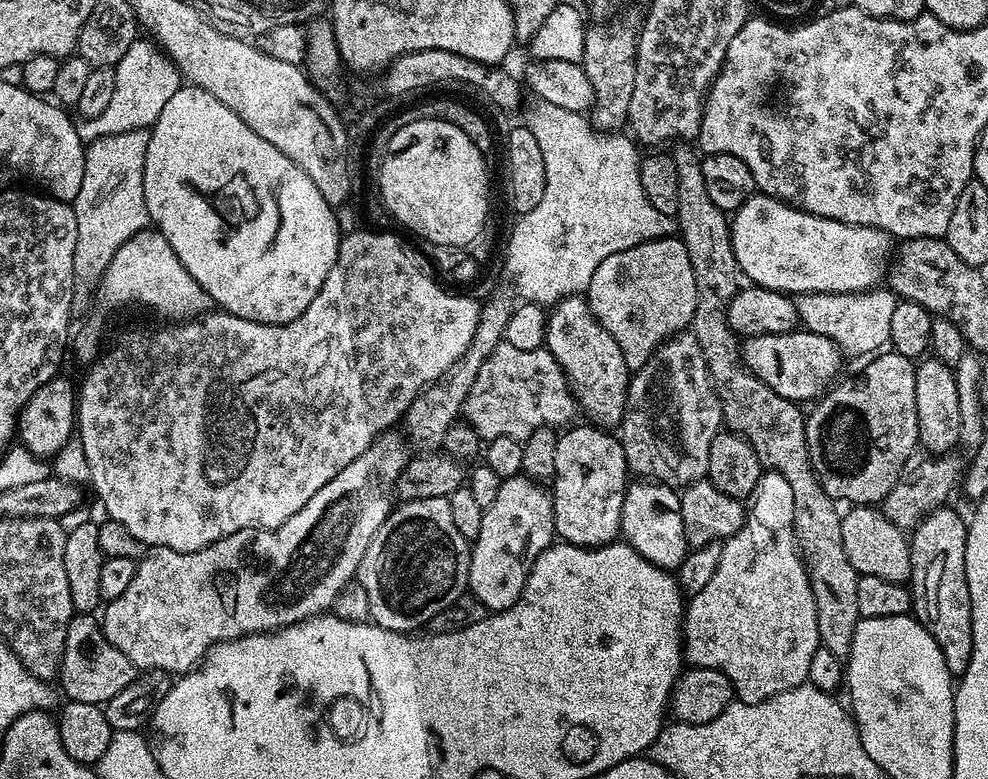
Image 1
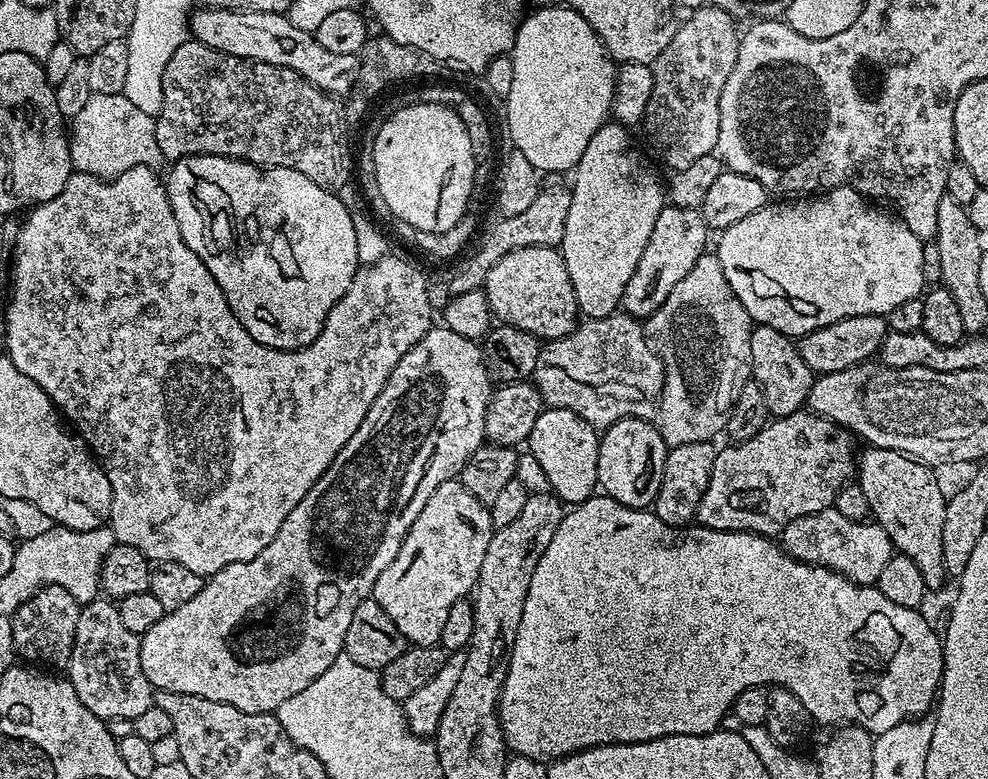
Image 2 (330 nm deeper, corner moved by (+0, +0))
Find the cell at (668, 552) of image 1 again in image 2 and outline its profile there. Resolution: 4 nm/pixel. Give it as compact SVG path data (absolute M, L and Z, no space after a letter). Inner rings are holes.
M627 416L603 429L598 446L596 479L603 495L622 502L627 508L651 509L662 482L662 466L666 466L668 449L659 427L647 420L639 420L637 416Z

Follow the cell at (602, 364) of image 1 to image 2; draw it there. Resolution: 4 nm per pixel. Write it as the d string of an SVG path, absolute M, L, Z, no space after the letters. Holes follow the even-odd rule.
M516 248L498 258L498 262L490 266L482 290L499 323L526 330L541 342L562 338L577 326L580 307L574 294L574 282L570 282L570 270L566 270L564 256L556 248Z

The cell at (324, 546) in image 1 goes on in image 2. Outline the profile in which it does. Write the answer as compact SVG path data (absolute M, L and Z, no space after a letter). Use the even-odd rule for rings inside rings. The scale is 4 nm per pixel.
M443 326L429 328L414 347L402 354L402 362L394 366L382 394L374 398L370 414L366 414L366 418L362 418L362 426L354 430L354 438L350 438L350 442L342 446L338 458L330 462L330 466L324 471L322 478L314 482L306 498L302 498L302 502L298 502L298 506L294 506L294 510L286 514L286 522L282 522L282 530L274 534L274 542L270 542L270 546L266 546L266 550L262 550L262 554L253 560L234 562L218 570L218 574L207 577L202 590L198 590L198 594L194 594L190 602L178 606L172 612L165 612L154 626L140 636L142 674L146 674L153 689L194 694L198 698L210 698L210 702L226 702L226 706L234 706L243 712L275 713L276 708L282 706L282 702L286 702L286 698L306 690L310 682L326 674L326 670L330 670L330 662L337 660L344 651L346 630L350 626L350 618L354 618L354 610L358 610L358 602L371 597L372 588L378 582L378 574L382 574L382 570L386 570L386 566L394 562L410 526L414 526L414 518L418 518L418 514L422 514L422 506L430 502L430 494L434 494L434 490L438 490L442 482L459 477L460 471L464 469L464 464L474 454L474 450L478 450L481 444L485 443L486 406L493 391L494 381L484 362L481 345L477 341L462 338L462 334L454 334L454 330Z

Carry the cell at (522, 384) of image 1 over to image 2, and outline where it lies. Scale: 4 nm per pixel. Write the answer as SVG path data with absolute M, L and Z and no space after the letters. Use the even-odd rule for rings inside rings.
M617 310L610 316L585 319L570 334L547 341L531 379L547 407L574 410L578 418L603 430L627 416L651 421L657 415L664 367L648 344L643 323Z

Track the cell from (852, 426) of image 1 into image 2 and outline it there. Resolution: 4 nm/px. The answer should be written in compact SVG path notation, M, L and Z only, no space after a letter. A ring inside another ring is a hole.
M801 410L773 419L765 428L758 430L754 438L729 443L729 448L721 447L714 458L714 470L710 470L710 486L706 486L702 502L698 502L695 523L710 530L753 532L776 538L787 524L794 522L794 518L833 507L836 495L858 472L857 441L844 440L844 436L845 429L833 420Z

